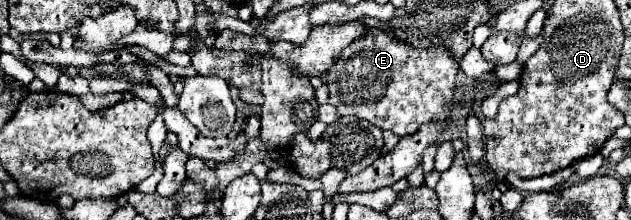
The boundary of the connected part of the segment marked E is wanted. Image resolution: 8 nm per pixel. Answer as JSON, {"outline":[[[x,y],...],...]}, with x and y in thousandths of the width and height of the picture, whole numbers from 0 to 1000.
{"outline":[[[583,127],[580,155],[561,182],[558,209],[548,209],[539,264],[520,309],[520,473],[526,473],[539,527],[564,527],[583,545],[602,591],[618,591],[637,627],[656,609],[666,564],[681,555],[685,536],[704,536],[704,518],[710,518],[726,318],[729,300],[723,291],[723,264],[704,209],[662,227],[653,200],[609,145],[605,127]]]}

